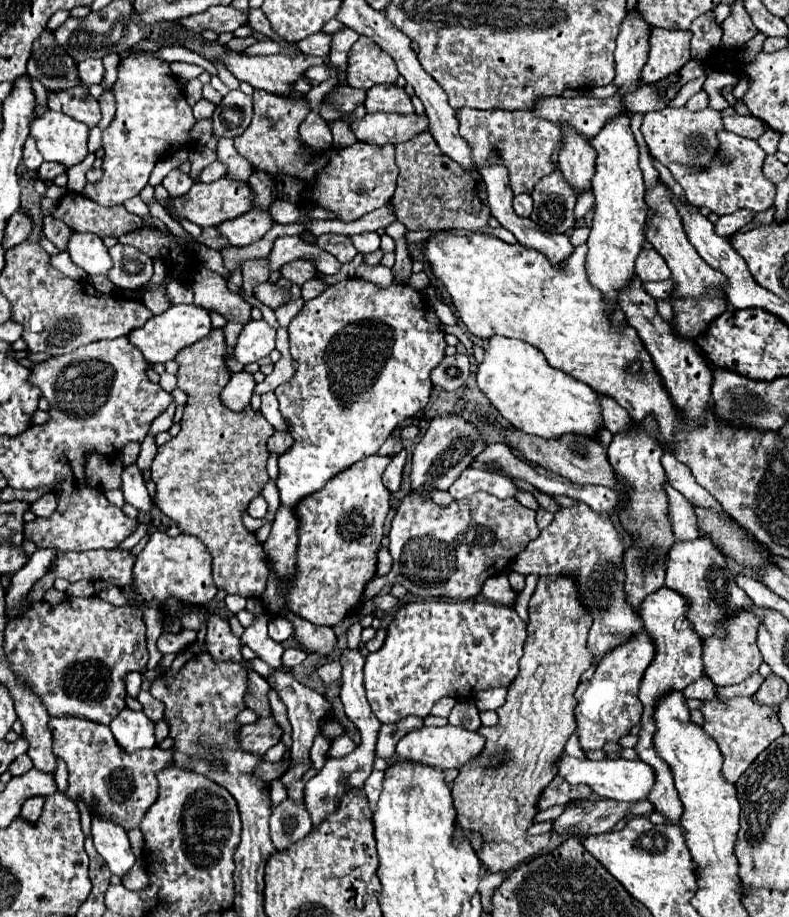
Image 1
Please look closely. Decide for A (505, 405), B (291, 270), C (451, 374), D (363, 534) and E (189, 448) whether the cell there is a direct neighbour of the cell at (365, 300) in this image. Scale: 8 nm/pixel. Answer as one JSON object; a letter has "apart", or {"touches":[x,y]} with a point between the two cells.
{"A":"apart","B":"apart","C":{"touches":[431,371]},"D":{"touches":[298,520]},"E":{"touches":[265,556]}}

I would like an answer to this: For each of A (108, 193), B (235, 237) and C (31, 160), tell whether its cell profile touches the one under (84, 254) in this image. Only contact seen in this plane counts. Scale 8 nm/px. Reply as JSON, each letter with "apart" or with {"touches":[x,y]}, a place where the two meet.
{"A":"apart","B":"apart","C":"apart"}

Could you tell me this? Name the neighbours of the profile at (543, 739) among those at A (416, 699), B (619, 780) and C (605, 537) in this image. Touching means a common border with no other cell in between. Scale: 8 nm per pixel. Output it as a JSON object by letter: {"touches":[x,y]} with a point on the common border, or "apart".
{"A":{"touches":[521,657]},"B":{"touches":[555,761]},"C":{"touches":[583,606]}}

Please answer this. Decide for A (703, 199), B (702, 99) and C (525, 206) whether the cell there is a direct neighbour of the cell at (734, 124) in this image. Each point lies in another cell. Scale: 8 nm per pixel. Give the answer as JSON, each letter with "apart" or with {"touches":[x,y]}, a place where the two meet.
{"A":{"touches":[739,135]},"B":"apart","C":"apart"}

